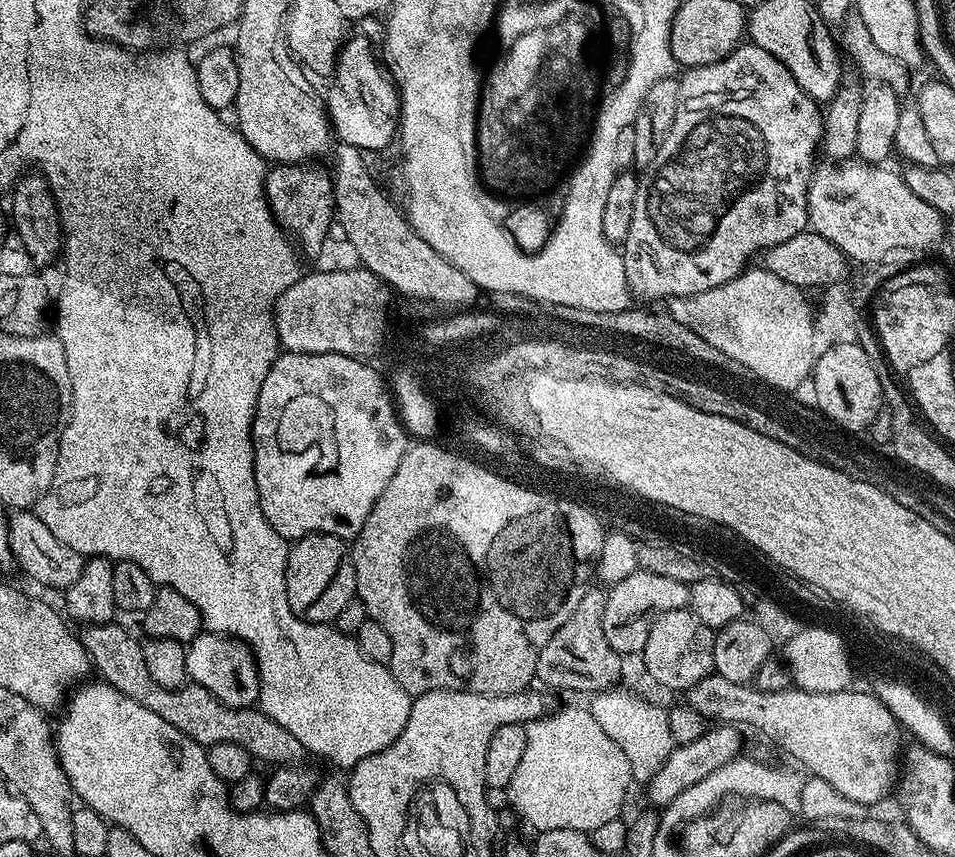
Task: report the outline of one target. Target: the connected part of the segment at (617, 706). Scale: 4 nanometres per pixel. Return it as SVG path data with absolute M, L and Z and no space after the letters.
M617 686L606 692L595 693L591 697L592 704L587 705L588 713L602 726L606 735L617 744L618 750L626 754L626 762L630 762L632 779L636 782L647 782L658 774L658 766L666 762L666 758L674 747L670 738L670 722L667 711L632 692L623 692Z

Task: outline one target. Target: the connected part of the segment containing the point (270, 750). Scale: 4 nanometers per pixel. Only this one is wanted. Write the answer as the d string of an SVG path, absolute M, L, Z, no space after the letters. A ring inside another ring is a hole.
M120 622L89 624L83 631L79 633L80 641L91 667L100 671L99 679L114 686L114 690L126 694L126 698L134 698L138 706L146 706L146 710L158 714L162 722L170 722L174 730L182 730L182 734L186 734L194 742L205 746L218 742L234 742L257 761L265 760L268 766L296 766L303 761L300 759L305 759L302 742L298 742L298 738L294 738L290 730L278 726L278 722L271 720L259 707L231 708L218 702L218 698L214 698L210 690L191 682L182 688L158 686L158 682L150 678L150 670L146 670L141 641L128 640L128 632Z

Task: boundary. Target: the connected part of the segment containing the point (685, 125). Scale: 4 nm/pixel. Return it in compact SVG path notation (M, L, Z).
M751 42L741 43L739 48L735 48L729 56L722 58L713 64L699 64L697 68L687 69L679 77L680 82L680 105L678 106L678 114L674 114L674 126L670 126L670 134L664 136L662 146L658 150L658 158L654 158L654 162L646 169L646 175L643 177L640 193L634 202L634 218L630 218L630 234L626 237L622 245L622 255L624 258L624 265L626 266L626 278L628 279L628 286L632 289L637 297L645 296L648 300L663 300L667 301L669 298L679 296L694 296L702 294L703 291L708 291L711 288L722 286L724 283L730 282L736 276L740 275L745 269L749 267L748 259L757 252L763 254L768 249L778 246L778 242L786 242L790 238L794 238L794 234L805 231L809 227L808 223L808 187L812 181L812 173L818 167L818 159L816 160L816 152L818 156L818 149L821 147L824 139L824 118L822 115L822 108L819 103L804 93L802 86L798 86L798 82L794 82L794 74L790 74L790 70L786 70L786 66L782 66L782 62L778 62L778 58L774 58L774 54L766 54L766 50L762 50L762 46Z

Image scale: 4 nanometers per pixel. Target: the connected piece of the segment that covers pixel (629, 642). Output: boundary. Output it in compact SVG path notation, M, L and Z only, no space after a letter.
M638 570L630 574L630 578L622 578L622 582L611 585L606 592L608 597L606 614L602 616L602 631L606 633L606 642L610 642L610 646L614 646L614 650L625 658L631 657L631 652L643 653L646 638L650 638L652 629L650 617L653 613L688 608L689 591L689 585L674 582L674 578L666 578L662 574L650 574Z

